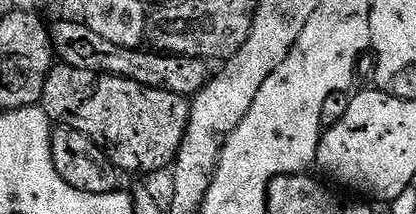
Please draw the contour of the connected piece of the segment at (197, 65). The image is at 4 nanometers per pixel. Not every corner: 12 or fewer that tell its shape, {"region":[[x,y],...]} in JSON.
{"region":[[70,19],[51,27],[64,66],[192,100],[202,60],[111,45]]}

